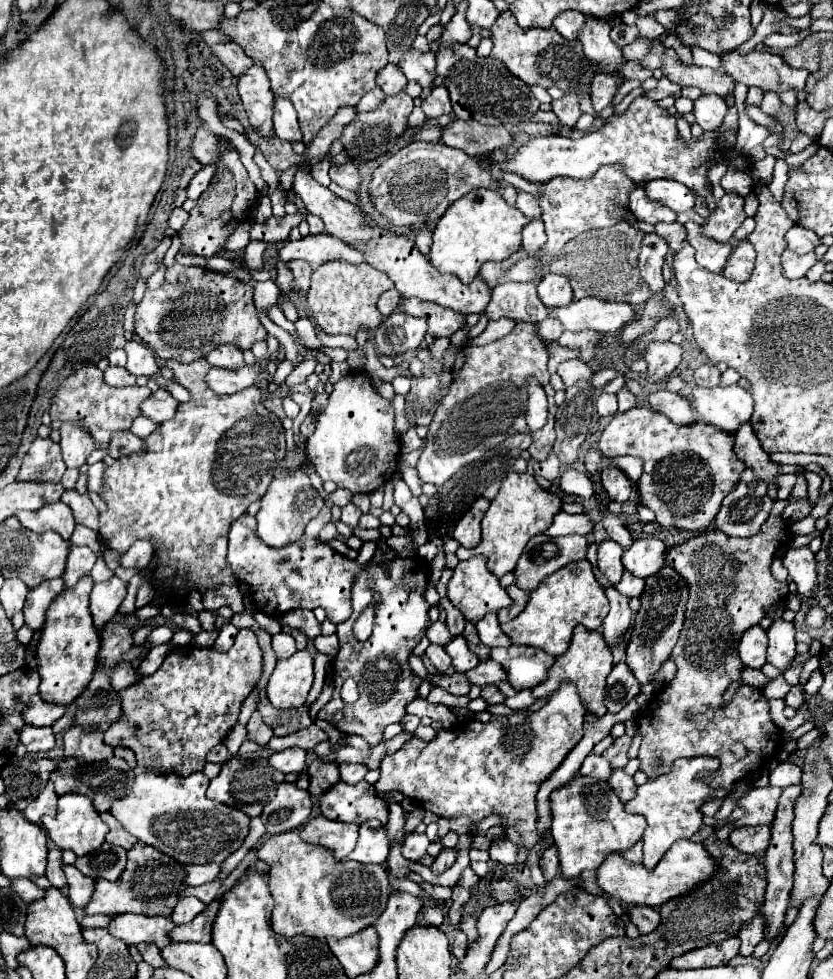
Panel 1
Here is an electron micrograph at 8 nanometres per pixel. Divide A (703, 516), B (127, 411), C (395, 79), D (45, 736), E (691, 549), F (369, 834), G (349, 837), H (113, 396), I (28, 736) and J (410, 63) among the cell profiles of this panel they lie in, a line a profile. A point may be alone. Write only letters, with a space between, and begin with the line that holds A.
A
B H
C
D I
E
F
G
J

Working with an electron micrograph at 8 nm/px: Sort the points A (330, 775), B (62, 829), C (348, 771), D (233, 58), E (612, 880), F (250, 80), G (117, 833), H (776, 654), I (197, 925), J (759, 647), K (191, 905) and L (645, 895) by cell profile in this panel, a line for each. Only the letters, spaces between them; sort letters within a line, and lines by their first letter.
A
B
C
D
E L
F
G
H
I
J
K

